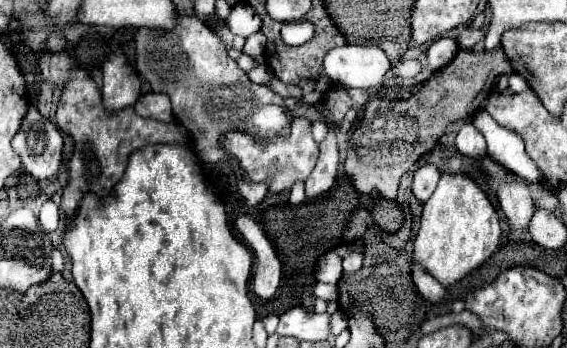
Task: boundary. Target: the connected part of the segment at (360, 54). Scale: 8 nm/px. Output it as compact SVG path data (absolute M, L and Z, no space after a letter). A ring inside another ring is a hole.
M342 45L324 57L326 77L340 87L370 89L382 83L390 59L376 45Z

